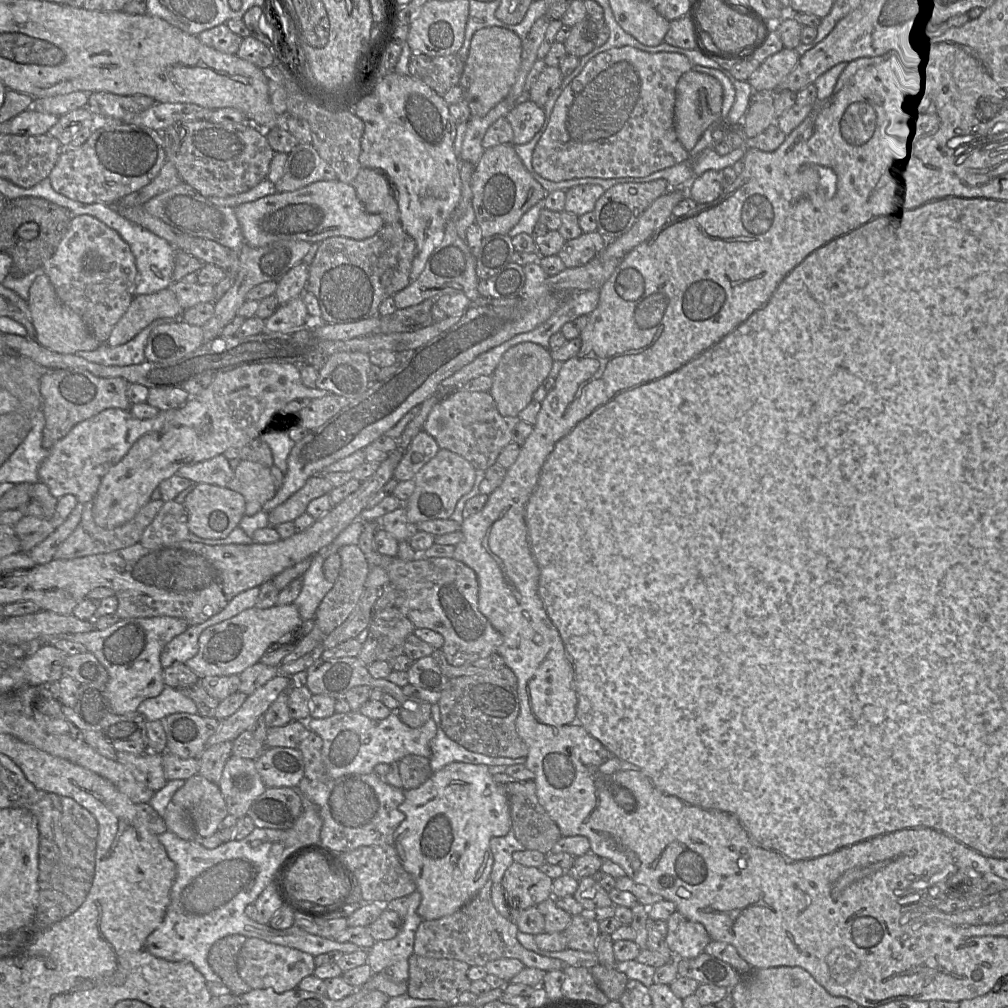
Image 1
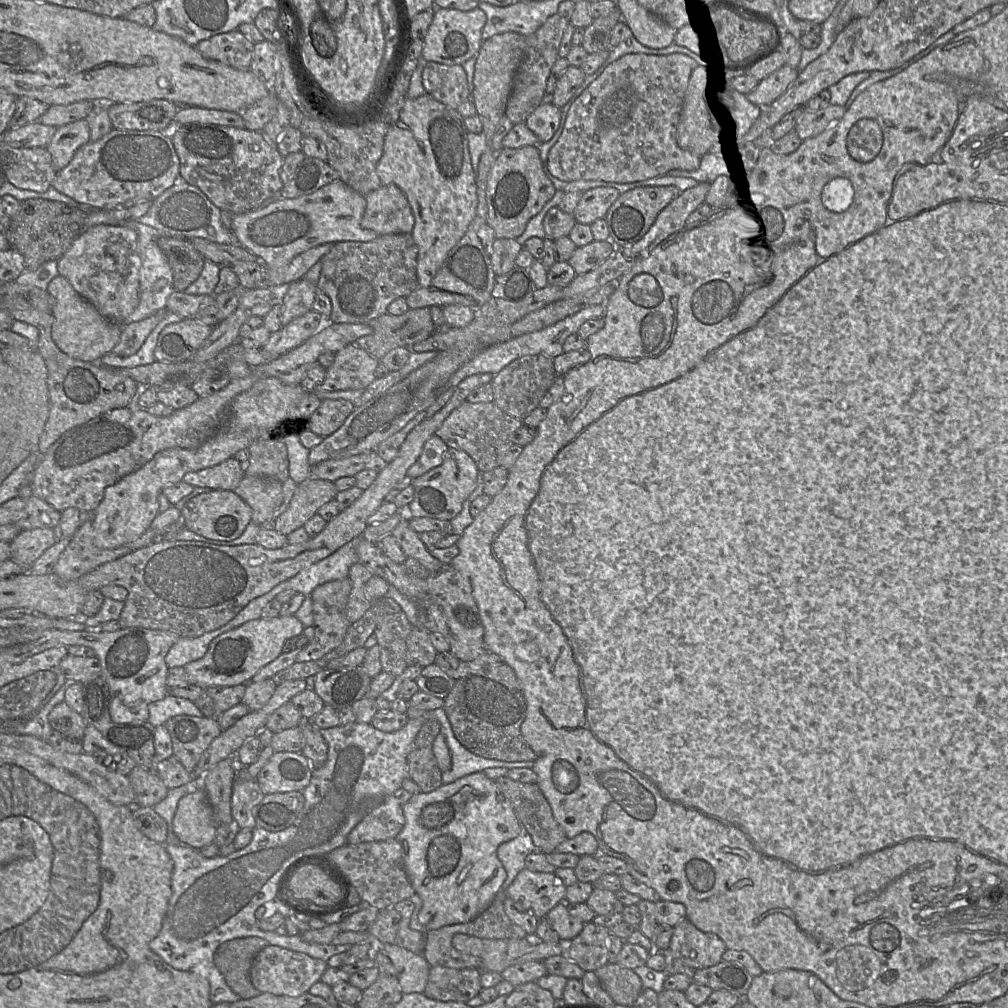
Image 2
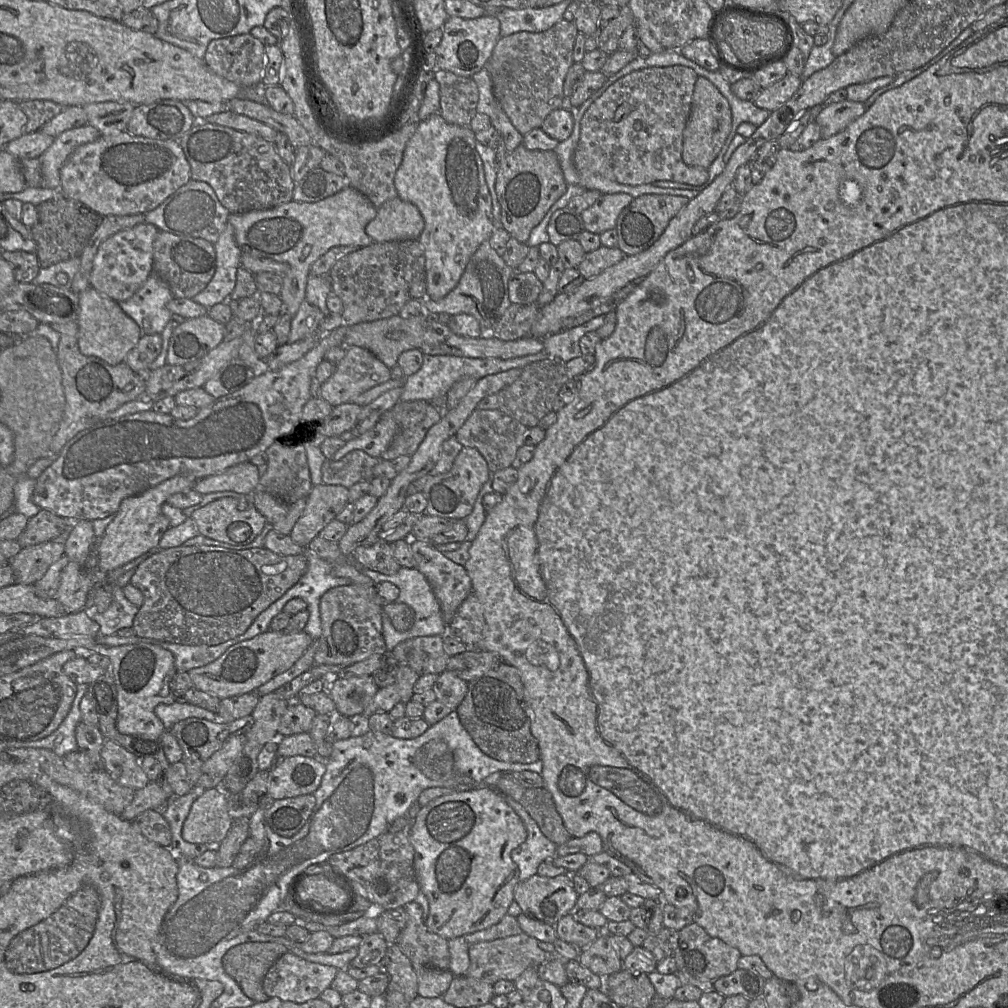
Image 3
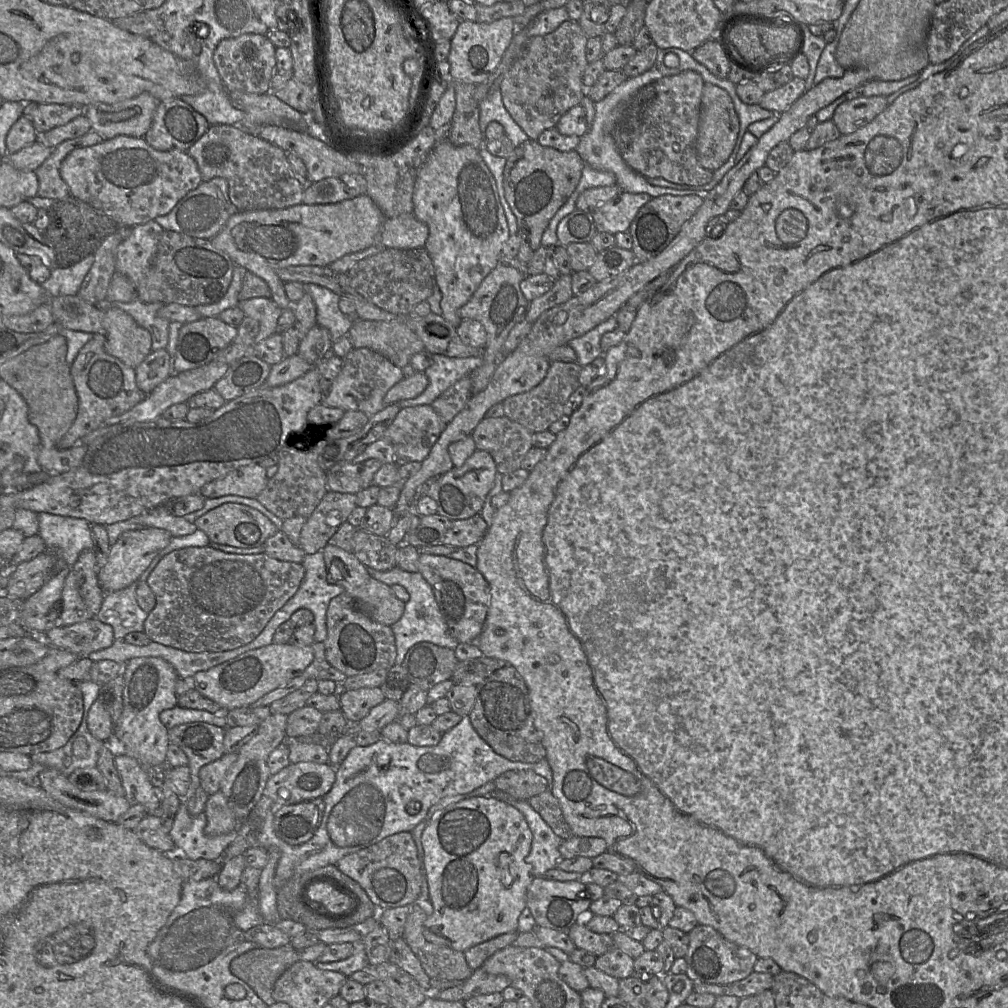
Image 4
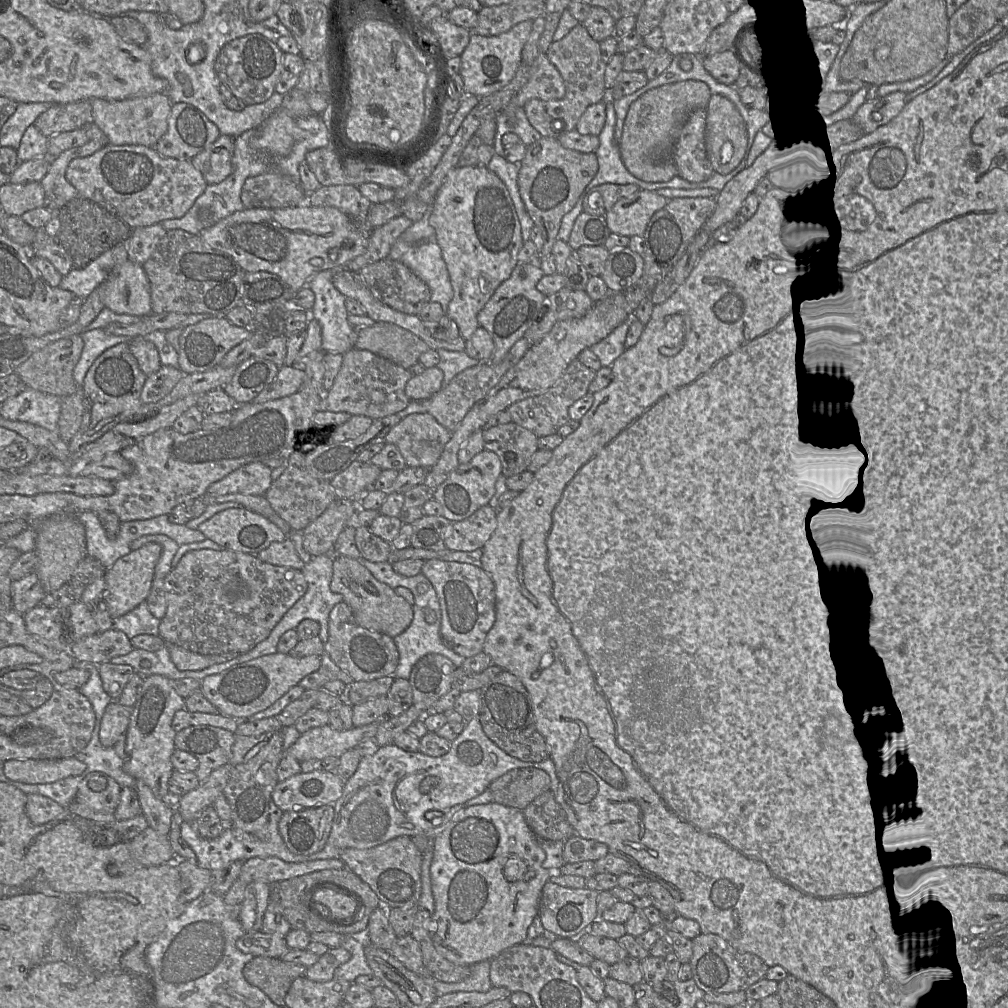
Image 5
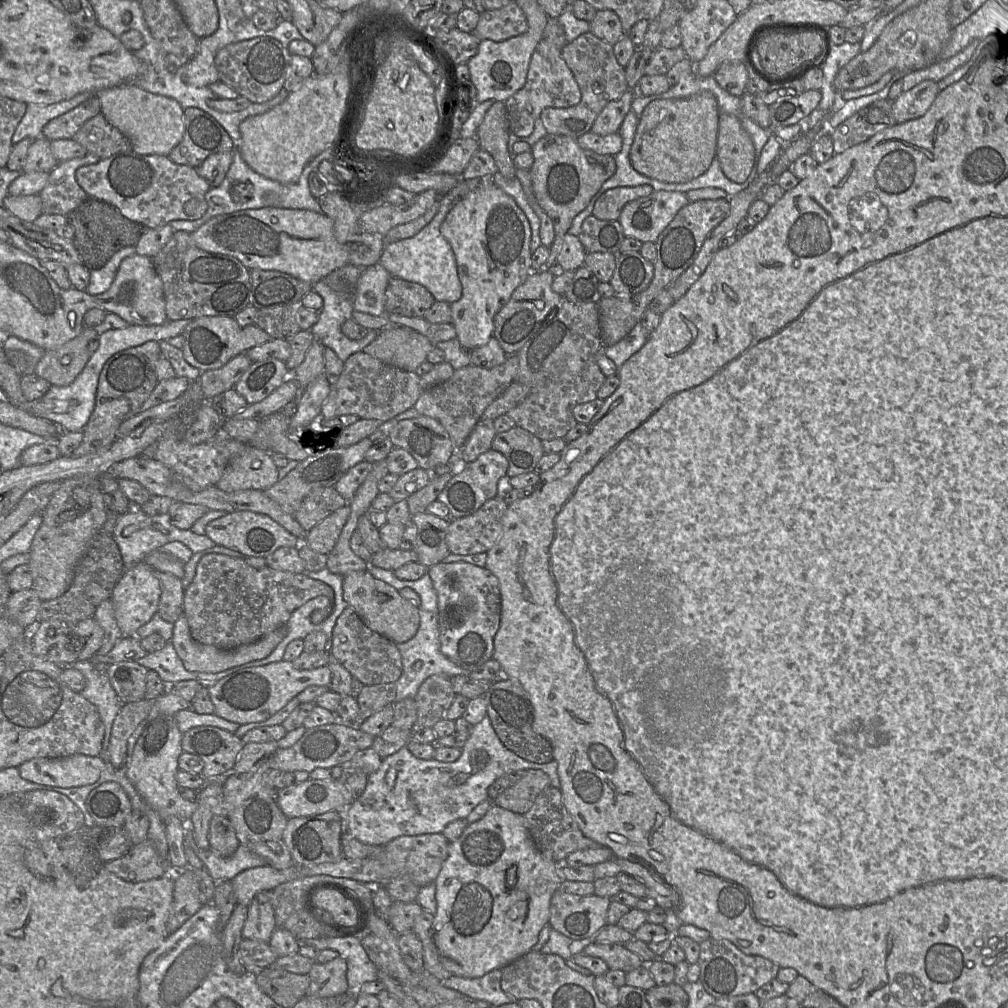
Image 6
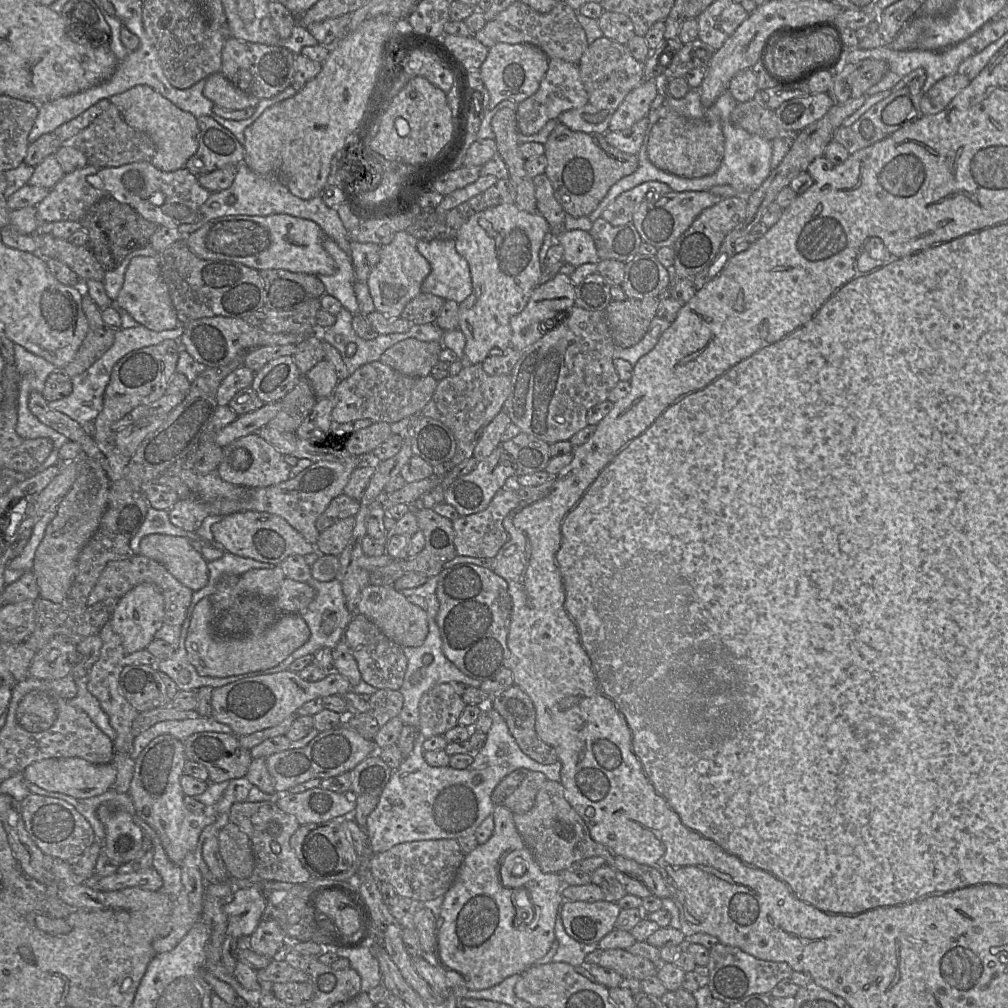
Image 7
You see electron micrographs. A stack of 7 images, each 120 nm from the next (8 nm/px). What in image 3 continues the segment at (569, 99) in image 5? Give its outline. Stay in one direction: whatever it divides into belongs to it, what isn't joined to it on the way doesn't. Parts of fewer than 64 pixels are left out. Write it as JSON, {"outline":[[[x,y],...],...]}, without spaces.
{"outline":[[[562,19],[546,31],[517,32],[497,41],[490,57],[490,66],[506,67],[506,82],[495,98],[523,136],[540,128],[552,111],[560,108],[570,110],[563,87],[567,72],[574,63],[573,48],[578,33],[573,22]]]}

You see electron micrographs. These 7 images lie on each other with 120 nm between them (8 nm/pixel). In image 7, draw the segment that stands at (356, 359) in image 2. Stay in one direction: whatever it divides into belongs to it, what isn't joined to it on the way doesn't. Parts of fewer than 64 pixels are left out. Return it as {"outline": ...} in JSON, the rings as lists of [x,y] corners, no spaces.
{"outline":[[[381,361],[363,365],[344,381],[339,382],[333,394],[334,423],[348,423],[362,419],[392,424],[403,418],[419,414],[431,400],[438,381],[432,377],[408,377],[393,370]]]}

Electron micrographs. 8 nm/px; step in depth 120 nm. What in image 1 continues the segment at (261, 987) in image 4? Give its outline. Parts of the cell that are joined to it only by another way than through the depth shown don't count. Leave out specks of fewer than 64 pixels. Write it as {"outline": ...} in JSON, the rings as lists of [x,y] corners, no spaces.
{"outline":[[[227,937],[217,942],[209,953],[210,965],[234,995],[242,995],[252,989],[242,980],[237,967],[239,952],[247,938],[251,937]]]}

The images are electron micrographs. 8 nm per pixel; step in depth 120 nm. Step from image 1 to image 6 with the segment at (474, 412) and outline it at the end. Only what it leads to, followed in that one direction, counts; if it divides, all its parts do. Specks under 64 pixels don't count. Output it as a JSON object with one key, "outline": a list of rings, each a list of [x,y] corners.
{"outline":[[[518,426],[497,433],[491,448],[501,452],[507,458],[507,476],[510,478],[535,471],[545,454],[542,440]]]}

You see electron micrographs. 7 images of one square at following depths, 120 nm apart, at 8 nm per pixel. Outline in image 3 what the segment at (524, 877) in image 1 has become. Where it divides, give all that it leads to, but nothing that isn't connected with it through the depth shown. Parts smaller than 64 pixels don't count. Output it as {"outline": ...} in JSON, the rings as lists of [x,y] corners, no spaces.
{"outline":[[[570,873],[556,877],[535,874],[514,890],[514,901],[524,914],[553,926],[576,909],[578,896]]]}

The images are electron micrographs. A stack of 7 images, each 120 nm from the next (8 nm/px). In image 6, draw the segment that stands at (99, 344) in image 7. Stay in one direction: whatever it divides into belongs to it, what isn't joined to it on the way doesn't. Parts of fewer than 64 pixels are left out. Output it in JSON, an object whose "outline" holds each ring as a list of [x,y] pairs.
{"outline":[[[84,327],[75,338],[61,347],[45,351],[35,366],[34,374],[48,381],[51,386],[68,386],[82,372],[93,353],[99,347],[100,334],[93,327]]]}

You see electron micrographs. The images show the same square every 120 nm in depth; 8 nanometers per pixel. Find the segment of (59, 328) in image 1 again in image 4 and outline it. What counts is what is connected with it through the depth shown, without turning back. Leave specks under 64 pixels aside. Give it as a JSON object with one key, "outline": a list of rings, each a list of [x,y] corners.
{"outline":[[[110,306],[102,312],[105,351],[135,369],[152,351],[150,333],[118,307]]]}

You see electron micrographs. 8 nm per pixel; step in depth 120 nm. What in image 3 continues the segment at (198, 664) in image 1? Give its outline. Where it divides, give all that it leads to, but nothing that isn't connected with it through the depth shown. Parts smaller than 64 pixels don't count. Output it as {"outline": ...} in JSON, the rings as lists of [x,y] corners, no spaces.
{"outline":[[[268,630],[252,639],[228,648],[213,662],[188,671],[196,689],[218,699],[254,692],[257,688],[290,669],[306,652],[313,639],[305,632],[274,632]]]}

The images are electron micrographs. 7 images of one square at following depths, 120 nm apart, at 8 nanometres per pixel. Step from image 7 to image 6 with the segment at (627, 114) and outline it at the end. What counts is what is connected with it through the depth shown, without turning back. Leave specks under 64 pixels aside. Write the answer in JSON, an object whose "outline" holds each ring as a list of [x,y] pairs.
{"outline":[[[628,89],[618,99],[610,101],[597,116],[590,132],[598,135],[608,135],[618,132],[625,116],[631,111],[633,100],[638,95],[633,89]]]}

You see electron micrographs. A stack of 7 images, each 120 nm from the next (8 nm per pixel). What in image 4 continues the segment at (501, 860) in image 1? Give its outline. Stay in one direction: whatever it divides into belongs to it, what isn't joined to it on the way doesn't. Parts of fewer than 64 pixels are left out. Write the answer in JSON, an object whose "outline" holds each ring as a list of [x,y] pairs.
{"outline":[[[499,790],[490,795],[514,806],[524,815],[533,835],[531,850],[526,857],[526,862],[532,866],[533,876],[543,877],[548,870],[555,868],[562,859],[559,846],[563,839],[553,832],[527,801],[515,799]]]}

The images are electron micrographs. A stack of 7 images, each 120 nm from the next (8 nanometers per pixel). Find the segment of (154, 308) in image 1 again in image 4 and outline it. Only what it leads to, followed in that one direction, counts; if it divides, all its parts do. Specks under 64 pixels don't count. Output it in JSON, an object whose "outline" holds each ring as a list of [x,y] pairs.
{"outline":[[[166,349],[151,351],[134,370],[136,385],[146,395],[174,373]]]}

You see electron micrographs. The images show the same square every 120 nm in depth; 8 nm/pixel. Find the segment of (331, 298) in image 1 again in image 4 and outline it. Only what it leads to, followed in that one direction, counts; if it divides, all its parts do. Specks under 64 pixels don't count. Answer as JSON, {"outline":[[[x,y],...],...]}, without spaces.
{"outline":[[[385,248],[358,261],[346,274],[352,287],[366,300],[396,315],[408,315],[417,304],[427,300],[434,287],[434,266],[425,248]]]}

